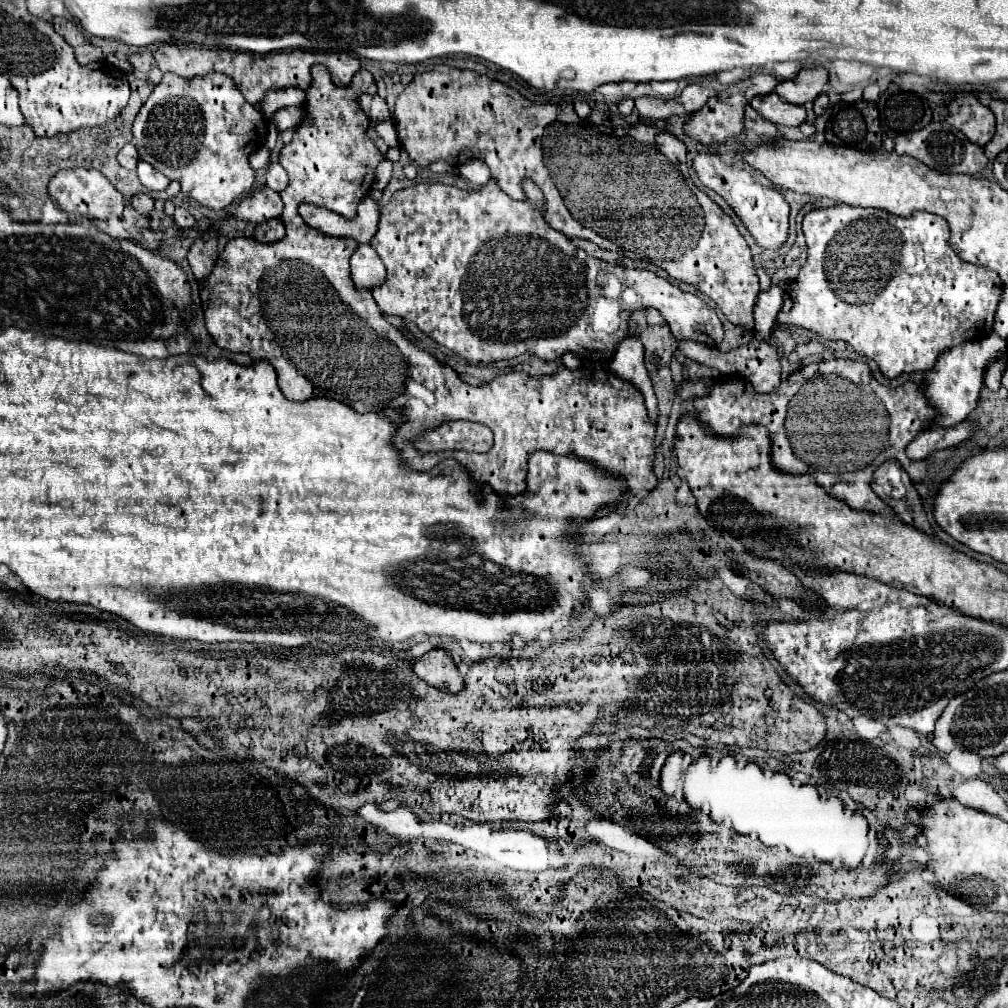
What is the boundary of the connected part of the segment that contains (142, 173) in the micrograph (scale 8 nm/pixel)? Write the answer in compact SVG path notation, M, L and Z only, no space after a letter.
M138 162L138 170L136 172L138 172L138 178L140 178L142 186L146 186L148 190L160 192L160 190L166 190L168 184L170 184L170 180L162 172L154 170L148 162Z

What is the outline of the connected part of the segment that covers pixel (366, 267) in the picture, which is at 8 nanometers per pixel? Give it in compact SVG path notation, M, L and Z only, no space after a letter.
M360 244L356 248L356 252L350 258L350 268L352 268L352 280L358 286L372 288L386 276L384 264L370 244Z

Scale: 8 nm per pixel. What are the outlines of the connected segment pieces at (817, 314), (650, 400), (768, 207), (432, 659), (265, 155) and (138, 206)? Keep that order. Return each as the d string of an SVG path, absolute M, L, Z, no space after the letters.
M836 204L832 208L822 208L822 210L808 212L804 216L802 230L804 230L804 236L806 236L806 246L808 246L808 262L800 270L798 278L792 280L790 286L788 286L788 290L786 290L788 304L782 306L782 310L778 314L778 324L794 324L794 326L800 326L800 328L808 328L808 330L820 334L822 338L848 342L860 356L866 356L866 358L874 360L878 364L878 370L880 370L880 374L884 378L898 378L902 374L930 370L934 366L936 358L944 350L954 348L954 346L958 346L962 342L982 340L982 338L986 338L992 332L994 312L996 312L996 306L998 306L1000 296L1002 296L1002 280L998 278L998 274L994 270L968 264L968 262L960 260L954 254L954 250L948 246L948 238L950 238L948 224L940 216L918 212L918 214L912 214L908 218L900 218L900 216L888 214L884 210L854 208L854 206L848 206L848 204Z
M628 336L618 344L614 358L610 362L610 370L616 376L624 378L626 382L634 384L642 392L648 415L652 422L656 422L658 420L658 402L654 396L654 388L648 378L646 366L644 366L644 346L636 336Z
M698 154L694 158L694 170L698 178L704 182L704 186L712 188L728 202L728 206L732 206L732 210L738 214L746 230L754 236L756 244L760 244L762 248L778 250L786 242L788 226L790 226L788 224L790 206L778 190L760 184L760 180L754 178L750 172L738 166L728 166L718 156L710 156L710 154Z
M432 650L418 658L414 664L414 672L442 692L458 694L458 690L462 690L464 686L464 678L460 676L452 656L444 650Z
M260 148L260 150L256 150L256 152L248 158L248 162L250 162L250 168L252 168L252 170L266 168L268 162L270 162L270 152L268 152L268 148Z
M138 194L132 198L132 206L136 212L140 212L142 216L148 216L152 206L154 206L154 200L148 196L148 194Z

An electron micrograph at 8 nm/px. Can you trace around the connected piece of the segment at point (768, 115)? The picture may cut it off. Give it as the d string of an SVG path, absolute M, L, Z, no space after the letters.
M770 92L768 96L758 96L750 100L750 106L760 112L766 120L780 126L800 126L806 120L806 108L788 104L782 100L776 92Z

